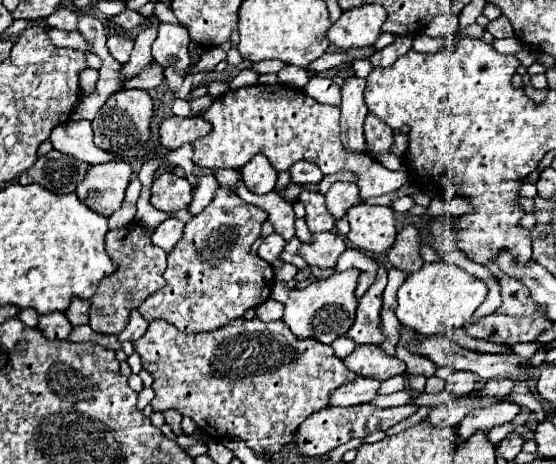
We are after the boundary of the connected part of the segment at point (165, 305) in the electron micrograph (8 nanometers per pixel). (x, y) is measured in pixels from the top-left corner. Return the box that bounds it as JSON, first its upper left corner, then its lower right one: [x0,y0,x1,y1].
[138,186,274,332]

